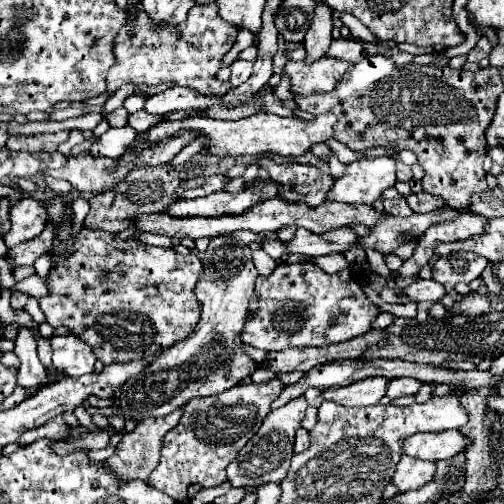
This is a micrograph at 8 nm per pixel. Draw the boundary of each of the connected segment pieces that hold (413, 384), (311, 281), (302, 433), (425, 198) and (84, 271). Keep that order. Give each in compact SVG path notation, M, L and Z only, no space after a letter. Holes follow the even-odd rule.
M394 378L390 380L388 386L388 396L390 398L400 398L400 396L414 396L420 390L420 382L416 378Z
M280 262L270 276L258 276L258 310L242 330L242 342L262 350L284 350L298 346L328 346L366 334L380 308L364 294L364 274L342 270L328 274L314 262Z
M300 428L300 430L296 432L294 452L296 452L296 454L300 454L300 452L308 450L308 446L310 446L310 432L308 432L308 430L304 430L304 428Z
M420 192L420 194L412 194L406 198L406 202L410 204L410 208L414 212L432 212L432 210L440 210L446 206L444 200L432 196L432 194L426 194L426 192Z
M82 228L74 254L50 270L50 296L40 300L40 310L52 328L68 326L90 344L100 362L140 360L160 354L196 330L202 306L194 288L202 274L204 268L196 254L182 256L168 248L144 244L134 236L120 240L118 234ZM106 272L110 278L98 280ZM54 288L58 288L56 300Z

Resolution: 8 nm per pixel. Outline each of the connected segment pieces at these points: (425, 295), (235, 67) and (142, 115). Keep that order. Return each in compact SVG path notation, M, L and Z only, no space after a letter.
M418 280L416 284L404 288L404 294L412 302L438 302L446 296L446 290L442 284L436 284L434 280Z
M236 60L232 64L232 74L230 74L230 84L238 86L242 82L246 82L252 76L252 62L246 60Z
M142 109L135 113L128 114L128 124L130 124L137 132L144 132L149 129L149 126L154 126L159 123L164 116L165 114L148 114L148 112Z

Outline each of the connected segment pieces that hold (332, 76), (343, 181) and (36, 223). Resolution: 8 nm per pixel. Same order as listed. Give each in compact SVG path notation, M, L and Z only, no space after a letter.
M324 56L318 62L314 62L312 66L304 66L304 62L288 62L284 66L284 72L292 80L294 94L306 96L312 90L314 92L332 90L332 86L336 86L338 78L342 78L342 74L348 70L348 66L350 66L350 62Z
M368 158L346 166L342 178L328 190L328 200L346 204L374 204L384 188L396 184L394 158Z
M22 198L18 204L10 208L10 224L12 228L4 234L4 244L14 248L22 242L36 238L46 226L48 214L44 204L34 198Z

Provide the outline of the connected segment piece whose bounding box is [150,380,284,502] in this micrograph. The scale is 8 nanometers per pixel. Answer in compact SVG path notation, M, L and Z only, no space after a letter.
M272 380L266 384L248 384L248 386L240 384L240 386L234 386L232 390L226 390L224 394L216 394L212 398L196 398L188 402L184 408L184 416L180 418L180 424L172 428L162 440L162 458L158 468L150 474L150 484L156 490L174 498L176 502L188 502L196 494L196 490L192 492L194 486L198 486L198 492L200 492L202 488L222 484L226 480L226 466L232 462L232 458L236 458L236 454L246 446L246 442L262 426L266 414L270 412L272 402L280 396L282 390L284 390L284 384L278 380Z

